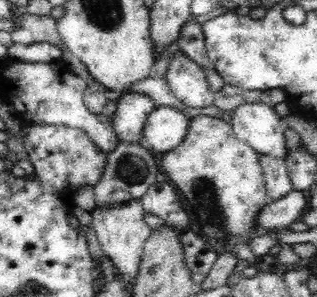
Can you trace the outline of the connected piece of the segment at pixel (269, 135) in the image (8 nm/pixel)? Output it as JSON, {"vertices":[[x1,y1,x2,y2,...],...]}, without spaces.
{"vertices":[[267,103,244,104,231,113,235,136,257,154,286,160,286,130,281,127,276,107]]}

